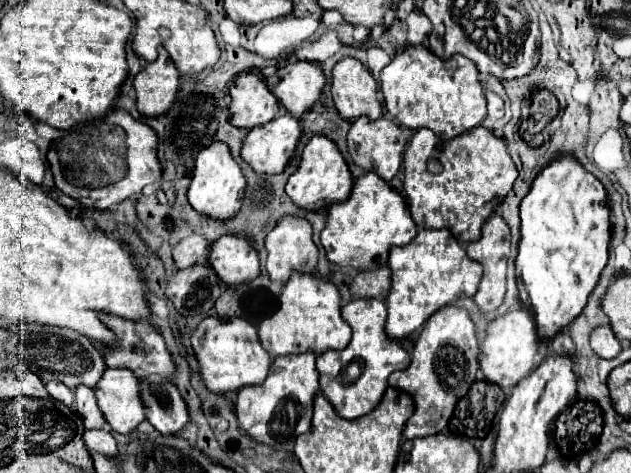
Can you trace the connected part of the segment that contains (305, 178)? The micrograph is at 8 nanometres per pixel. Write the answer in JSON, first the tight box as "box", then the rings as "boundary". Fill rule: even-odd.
{"box":[286,134,354,210],"boundary":[[[316,134],[304,146],[304,152],[302,152],[302,158],[300,158],[300,166],[288,178],[286,194],[300,208],[306,208],[306,210],[322,210],[322,208],[330,206],[332,202],[344,202],[344,200],[348,200],[348,194],[352,190],[352,184],[354,182],[352,182],[350,170],[346,166],[346,160],[338,152],[336,144],[332,140],[328,140],[326,136]],[[312,206],[316,206],[316,208],[312,208]]]}

